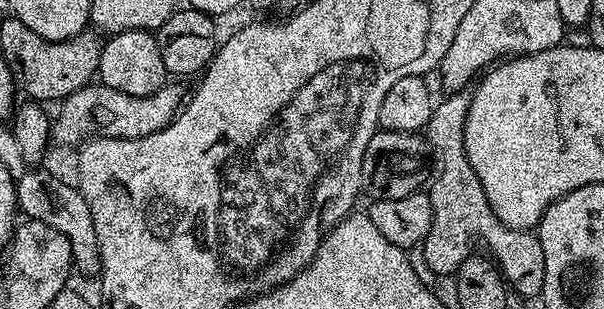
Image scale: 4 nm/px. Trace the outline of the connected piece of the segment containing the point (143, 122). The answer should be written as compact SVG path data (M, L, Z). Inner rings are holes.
M168 80L150 96L130 96L103 84L89 84L59 103L51 137L64 146L79 147L89 136L98 138L145 138L172 123L186 101L179 81Z

